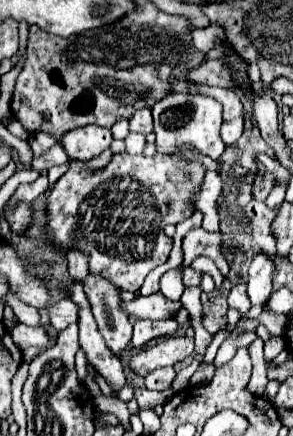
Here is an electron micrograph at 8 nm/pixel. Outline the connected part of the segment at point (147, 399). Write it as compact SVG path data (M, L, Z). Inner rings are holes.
M172 388L164 391L150 391L148 389L134 389L134 391L136 391L138 409L154 409L158 405L166 405L174 395Z

